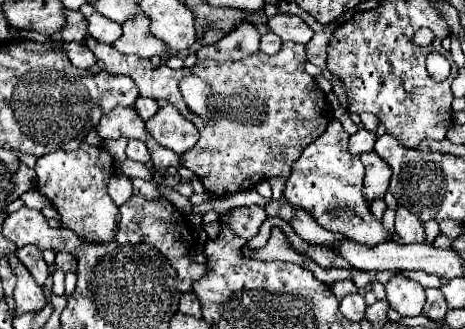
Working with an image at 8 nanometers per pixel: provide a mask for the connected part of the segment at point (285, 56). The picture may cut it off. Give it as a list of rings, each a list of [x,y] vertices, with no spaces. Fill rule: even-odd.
[[[92,36],[86,38],[86,46],[110,74],[130,76],[140,88],[140,96],[170,102],[198,128],[200,140],[182,154],[182,166],[192,170],[212,196],[252,190],[258,182],[274,176],[288,178],[292,162],[300,158],[310,142],[324,134],[328,122],[334,118],[326,94],[304,70],[304,44],[284,42],[274,56],[256,52],[238,62],[204,60],[182,70],[172,70],[166,64],[152,66],[150,60],[140,56],[120,54],[116,48],[96,42]],[[186,76],[198,76],[212,88],[208,110],[214,120],[206,122],[186,106],[180,94],[180,80]]]

